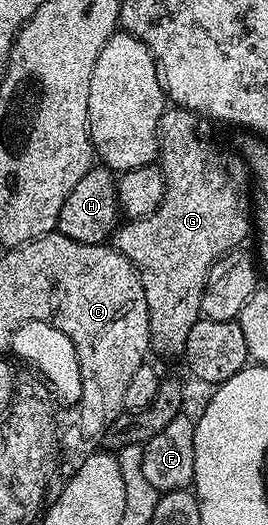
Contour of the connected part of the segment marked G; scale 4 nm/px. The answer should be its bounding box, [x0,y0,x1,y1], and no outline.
[112,106,251,359]

